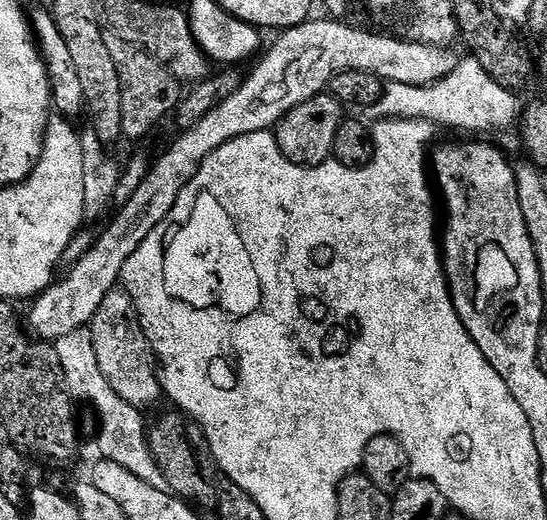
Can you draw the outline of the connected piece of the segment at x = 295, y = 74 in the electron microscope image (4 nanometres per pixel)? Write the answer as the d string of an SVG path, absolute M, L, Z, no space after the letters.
M307 19L301 25L279 32L277 34L278 42L266 54L263 52L257 58L257 61L259 60L258 66L251 73L248 73L242 86L236 91L236 95L228 95L228 99L224 99L224 103L220 103L220 107L212 107L212 111L208 111L208 115L200 118L194 127L181 131L178 138L167 149L166 154L155 165L153 162L147 168L146 177L140 183L140 187L136 187L136 191L132 191L128 200L121 202L119 209L122 210L118 214L115 212L109 218L109 221L111 220L110 226L99 237L96 237L90 250L70 267L70 274L63 281L62 278L55 280L54 284L33 298L31 305L34 306L30 309L28 329L35 338L55 343L62 336L89 326L96 311L100 311L100 303L104 303L104 295L108 295L121 282L124 263L128 263L128 259L142 246L144 239L148 239L148 235L152 235L152 231L156 231L156 227L160 227L160 223L164 223L164 219L172 211L172 207L176 207L176 199L182 194L183 187L196 175L196 171L204 163L204 159L208 159L208 155L212 155L212 151L224 147L224 143L232 143L232 139L240 139L240 135L252 135L273 130L278 121L284 119L284 115L288 115L288 111L300 107L300 103L308 103L308 99L323 92L340 71L368 71L381 79L383 83L430 85L449 75L460 60L459 54L454 54L455 50L450 47L425 45L419 41L408 41L400 37L399 39L385 37L382 33L369 33L366 29L357 29L354 25L346 25L350 23L342 19L314 20Z

